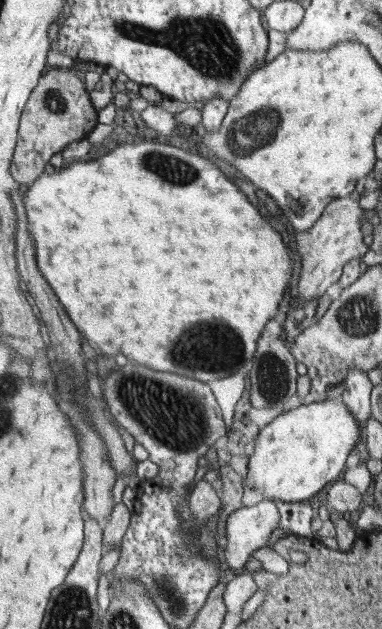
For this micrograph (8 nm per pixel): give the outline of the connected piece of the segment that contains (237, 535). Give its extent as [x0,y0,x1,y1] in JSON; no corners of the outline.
[222,500,281,572]

